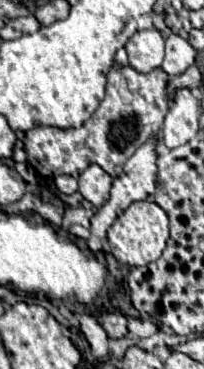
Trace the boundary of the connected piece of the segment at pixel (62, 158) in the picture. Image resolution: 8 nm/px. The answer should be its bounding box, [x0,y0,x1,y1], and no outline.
[25,65,169,179]

